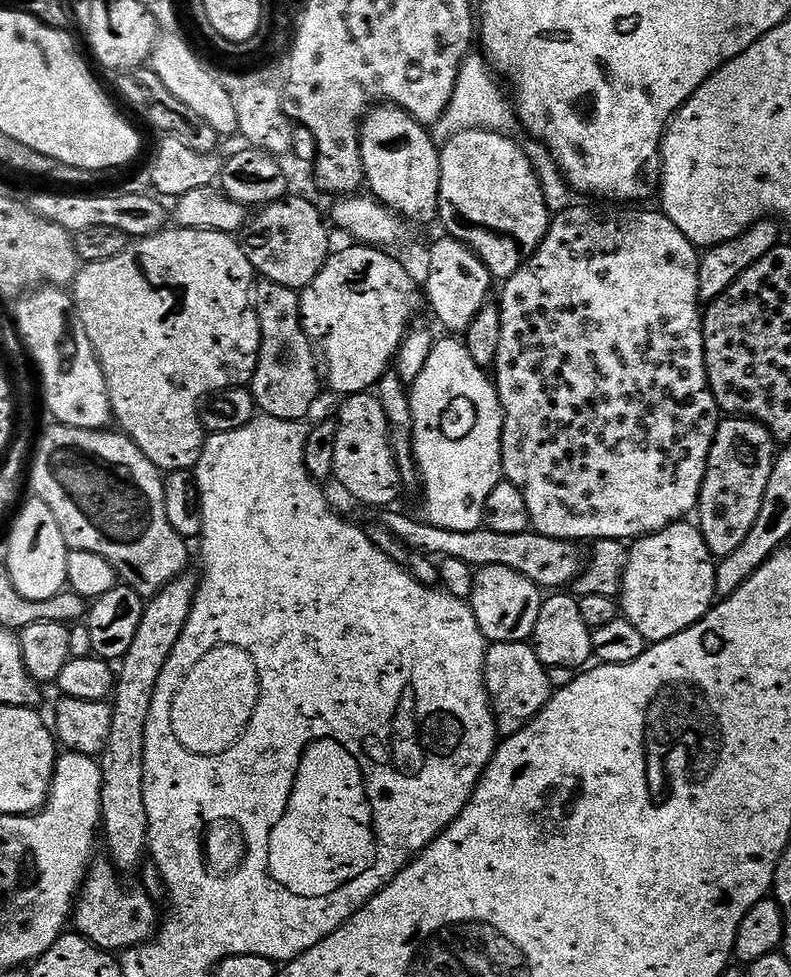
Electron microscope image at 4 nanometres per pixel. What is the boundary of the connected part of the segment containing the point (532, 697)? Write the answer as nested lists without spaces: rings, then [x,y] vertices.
[[[496,644],[487,649],[484,666],[484,680],[487,684],[488,695],[494,714],[498,717],[497,733],[502,736],[509,736],[519,732],[524,723],[527,723],[537,716],[552,698],[554,684],[548,681],[548,672],[540,661],[540,656],[528,644]]]

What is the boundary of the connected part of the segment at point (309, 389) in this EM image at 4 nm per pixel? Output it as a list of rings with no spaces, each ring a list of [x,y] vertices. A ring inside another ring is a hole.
[[[262,280],[254,290],[254,307],[261,334],[260,356],[255,371],[251,373],[248,389],[263,415],[284,421],[303,421],[320,392],[320,384],[322,388],[322,372],[318,370],[320,360],[314,350],[314,353],[310,350],[292,353],[290,365],[282,357],[291,342],[307,341],[308,338],[300,318],[299,295],[278,283]]]

